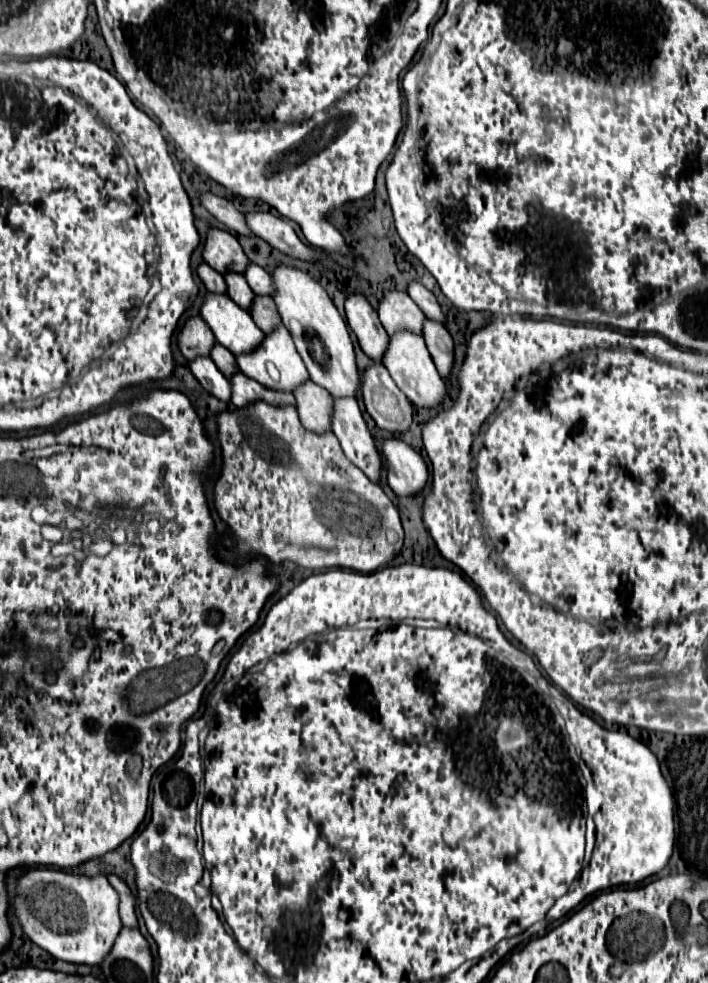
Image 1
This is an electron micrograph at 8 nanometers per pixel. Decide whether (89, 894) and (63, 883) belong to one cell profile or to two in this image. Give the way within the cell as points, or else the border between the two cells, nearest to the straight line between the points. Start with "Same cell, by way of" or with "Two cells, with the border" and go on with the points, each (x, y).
Same cell, by way of (76, 887)

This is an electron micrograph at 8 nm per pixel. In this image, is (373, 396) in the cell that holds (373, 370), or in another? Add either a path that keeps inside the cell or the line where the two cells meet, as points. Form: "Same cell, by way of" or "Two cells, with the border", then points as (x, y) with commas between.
Same cell, by way of (376, 384)

